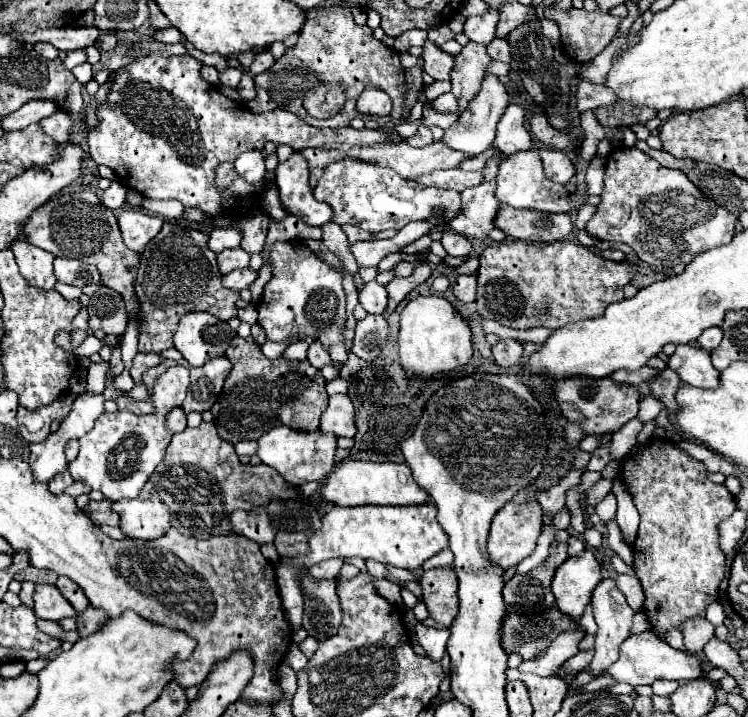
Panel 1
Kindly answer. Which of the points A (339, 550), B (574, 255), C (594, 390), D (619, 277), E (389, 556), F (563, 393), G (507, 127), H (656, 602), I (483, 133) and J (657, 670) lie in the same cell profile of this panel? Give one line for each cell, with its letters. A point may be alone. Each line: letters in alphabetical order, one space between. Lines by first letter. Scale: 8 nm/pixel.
A E
B D
C F
G
H
I
J

